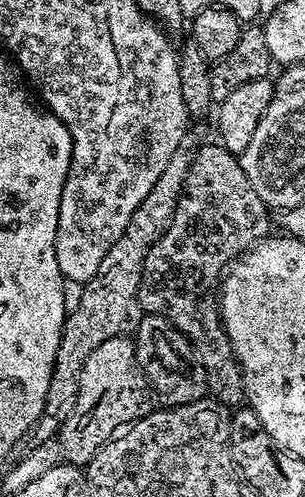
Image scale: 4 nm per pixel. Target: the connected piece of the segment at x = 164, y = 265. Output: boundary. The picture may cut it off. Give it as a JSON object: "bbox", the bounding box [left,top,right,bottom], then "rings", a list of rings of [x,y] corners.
{"bbox":[139,145,271,409],"rings":[[[203,145],[196,151],[171,224],[167,226],[162,237],[151,246],[145,257],[139,286],[139,303],[146,314],[164,315],[177,330],[185,333],[205,369],[210,398],[224,403],[228,409],[235,409],[246,400],[247,394],[243,370],[223,328],[223,318],[219,316],[217,292],[228,264],[255,246],[259,240],[268,238],[270,231],[267,230],[270,229],[271,223],[267,220],[267,204],[261,201],[261,197],[257,197],[257,189],[249,185],[249,177],[245,177],[245,169],[240,165],[238,158],[229,154],[223,146],[214,146]]]}

